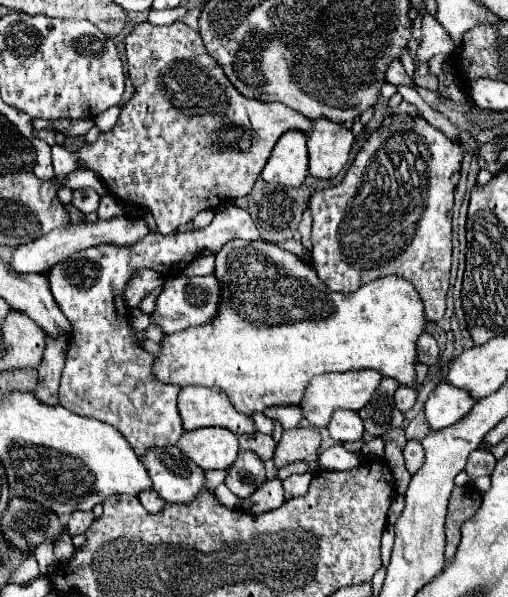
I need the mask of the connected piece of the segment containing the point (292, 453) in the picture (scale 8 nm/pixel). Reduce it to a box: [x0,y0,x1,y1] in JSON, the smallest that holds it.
[274,427,320,471]

